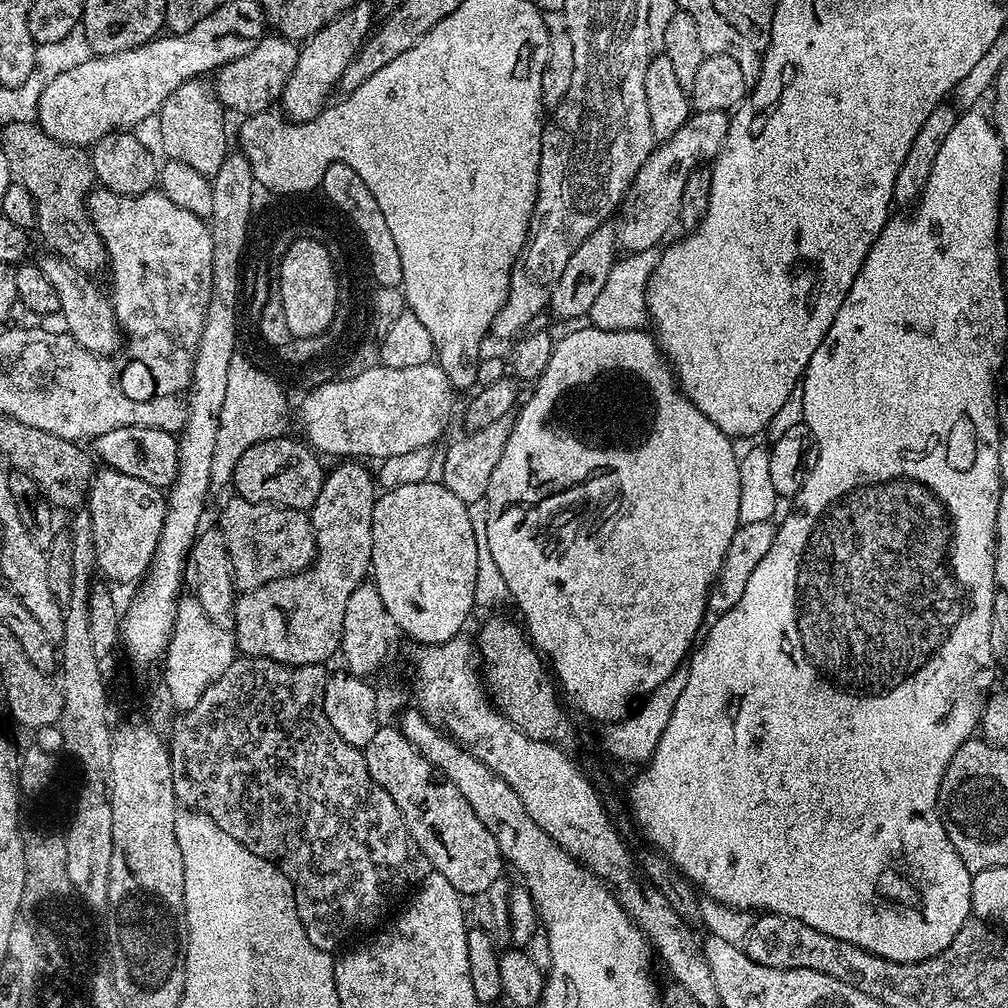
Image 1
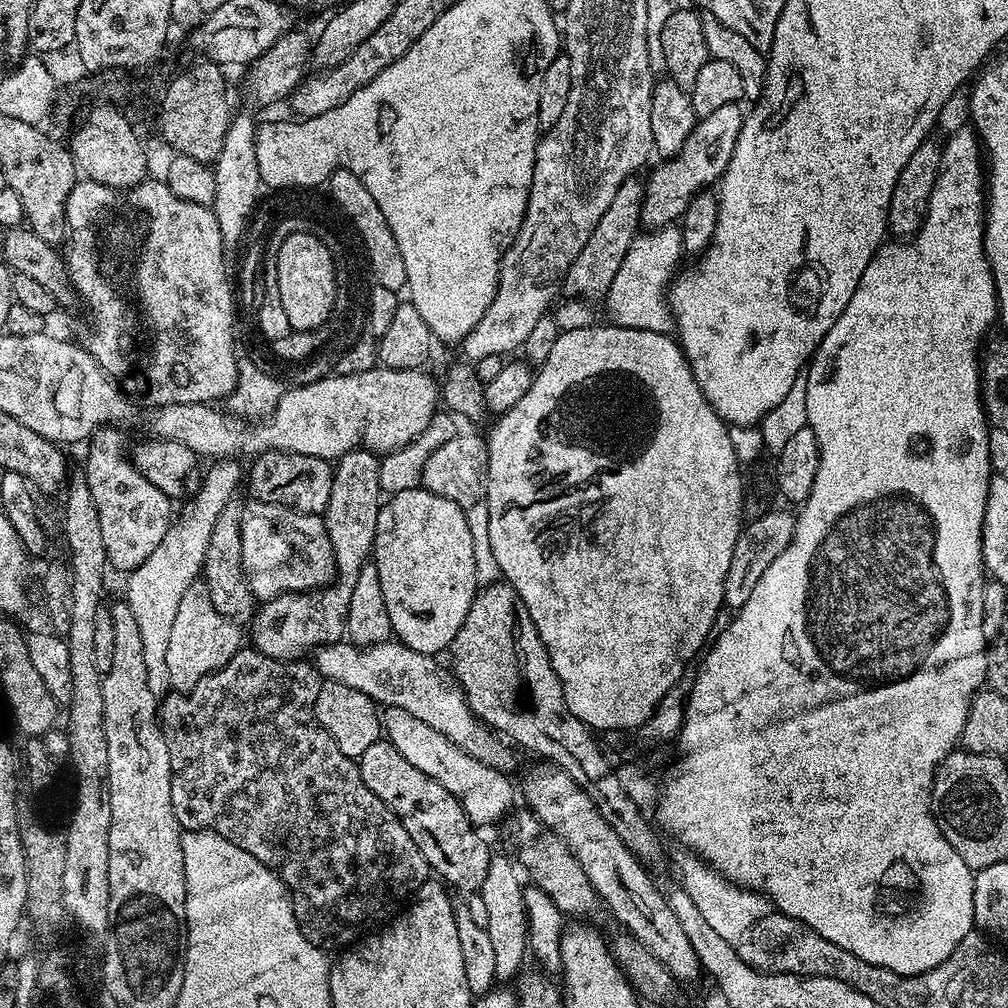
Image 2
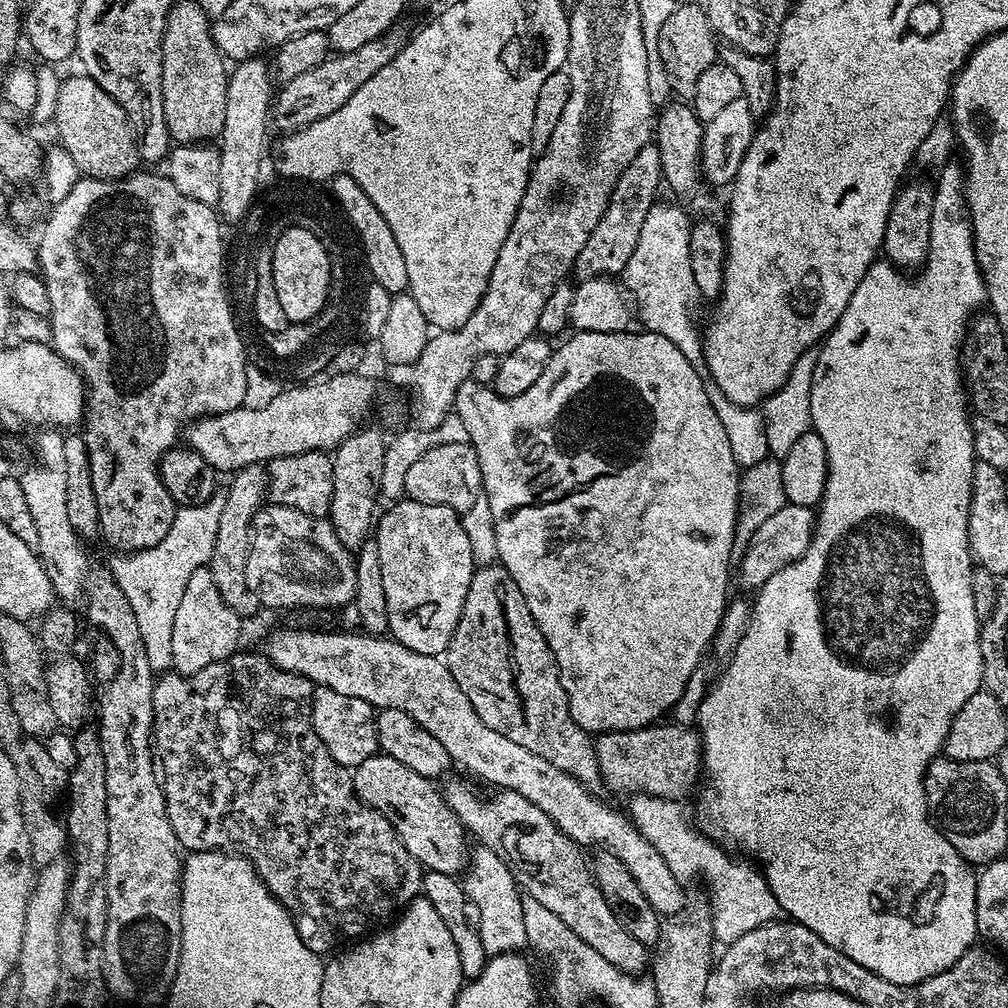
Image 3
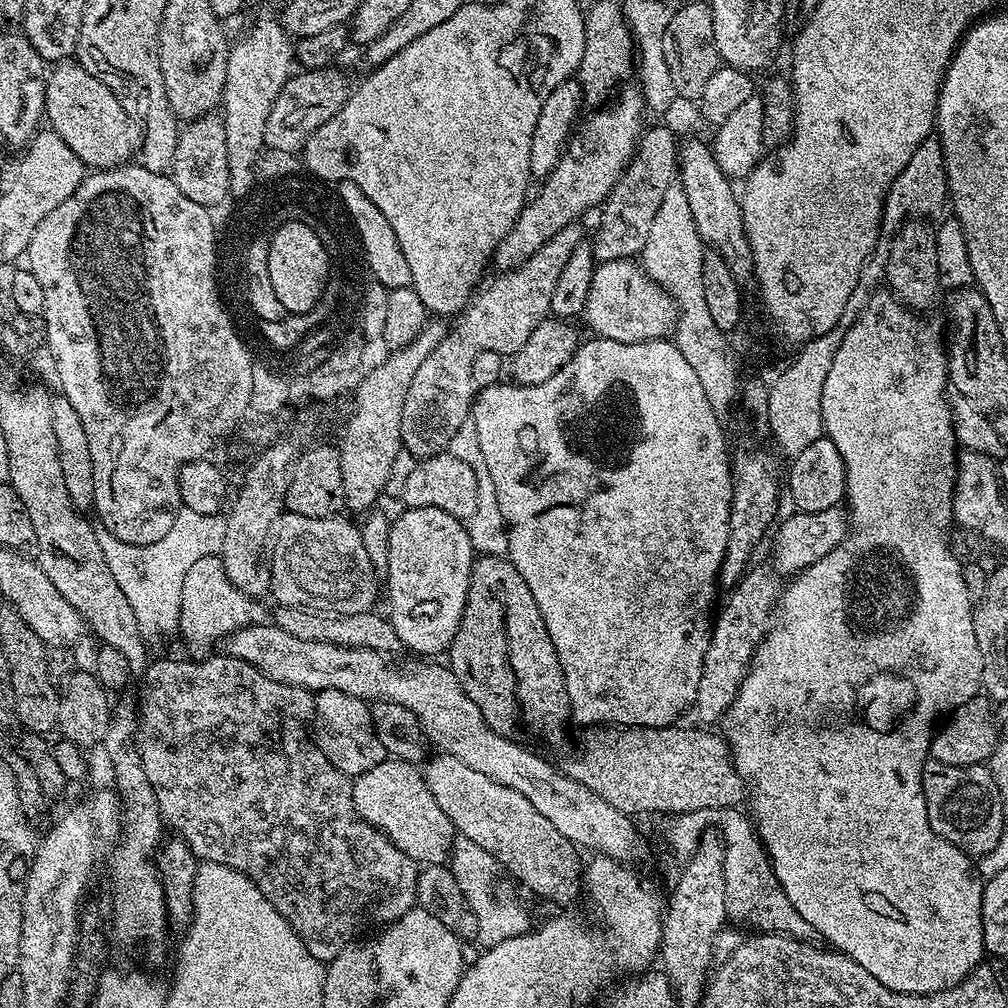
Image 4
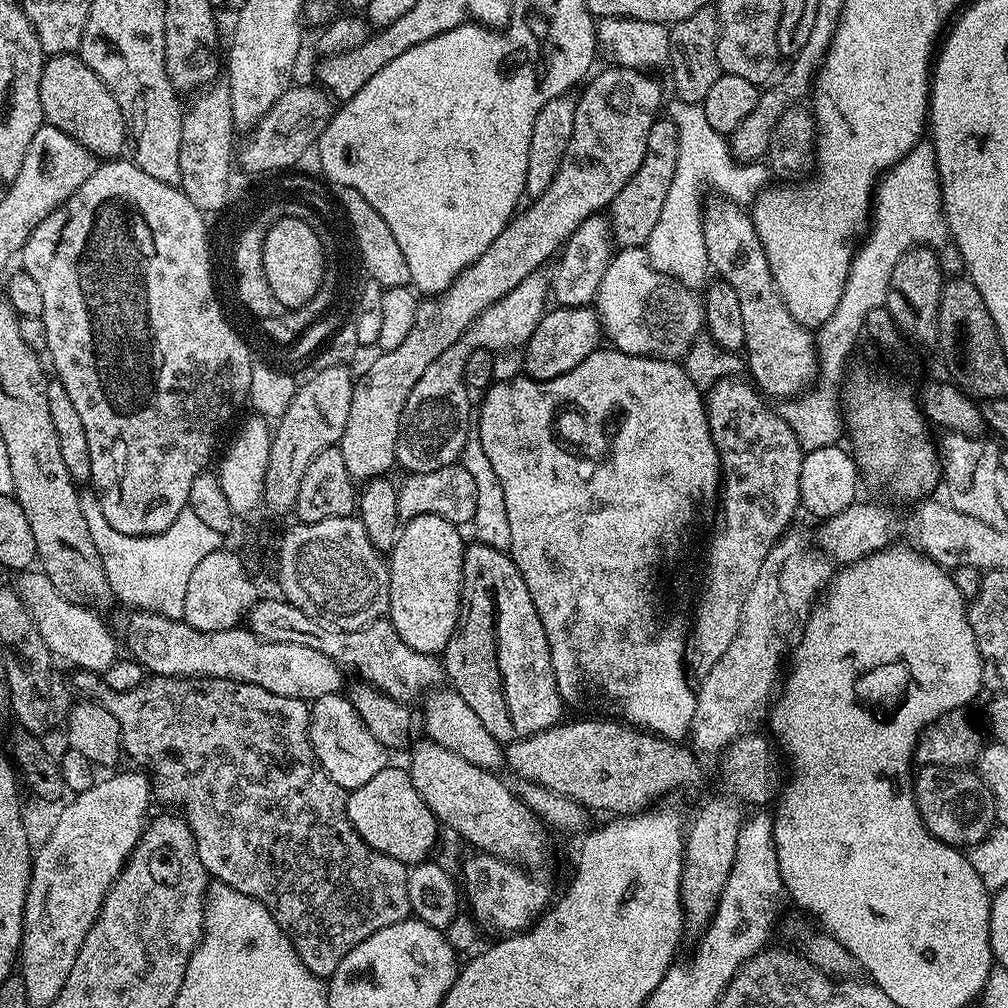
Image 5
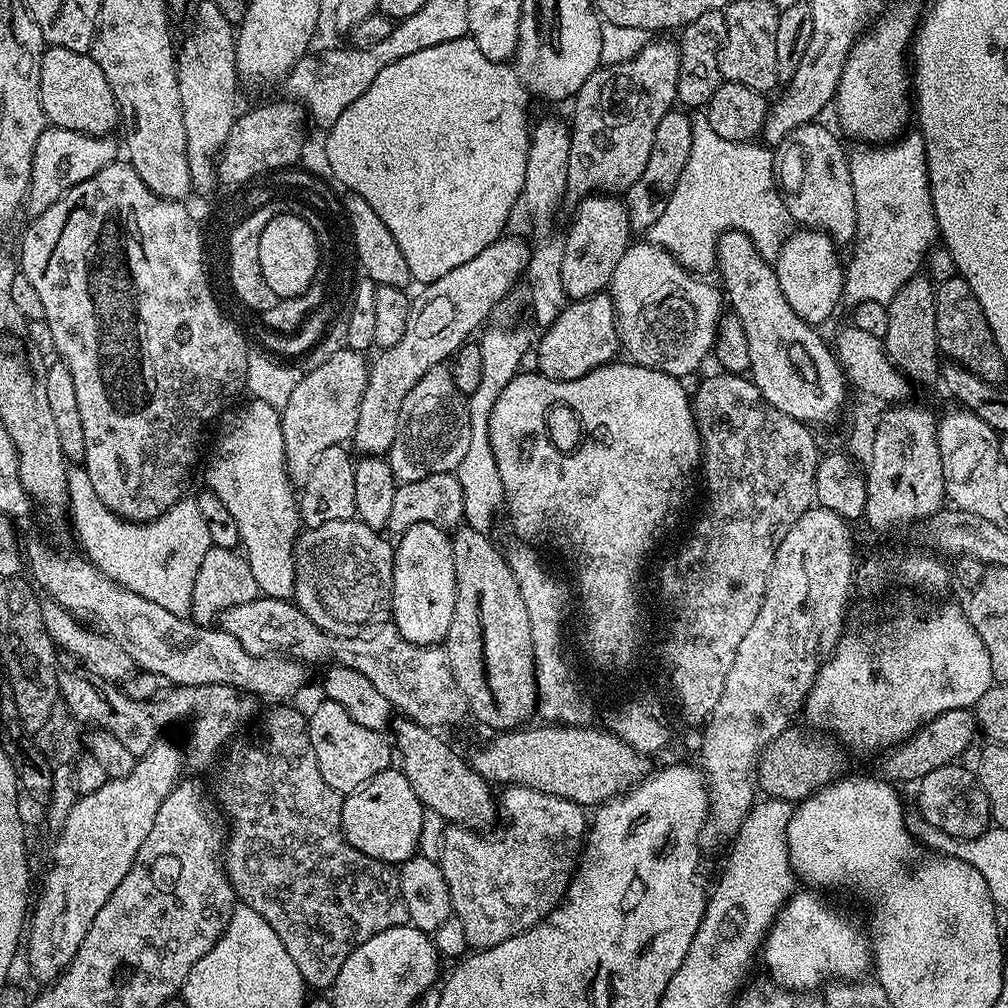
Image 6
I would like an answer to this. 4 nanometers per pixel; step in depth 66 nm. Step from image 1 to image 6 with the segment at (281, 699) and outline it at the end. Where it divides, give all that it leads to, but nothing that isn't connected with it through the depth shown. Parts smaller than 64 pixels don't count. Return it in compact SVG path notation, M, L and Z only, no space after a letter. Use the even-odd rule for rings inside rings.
M64 660L64 670L59 683L59 699L66 702L70 714L81 725L109 732L130 750L136 757L145 756L156 741L165 735L171 724L179 720L188 720L192 716L192 733L186 744L186 764L189 769L197 768L208 772L220 760L220 755L228 748L228 743L240 732L240 727L247 722L255 710L257 701L242 698L239 688L231 684L203 684L202 686L179 686L165 691L154 700L135 700L124 693L123 687L109 682L106 678L96 680L85 673L72 669ZM272 706L268 713L260 720L260 729L256 737L249 744L236 744L228 752L228 761L220 768L220 781L216 784L216 796L220 799L222 807L228 811L228 820L232 823L232 833L226 836L226 855L223 857L224 871L228 873L228 881L232 889L236 891L236 899L243 907L252 908L282 938L282 946L286 946L286 954L294 958L298 966L298 974L302 974L305 985L309 989L331 989L332 983L338 978L338 970L342 970L342 962L350 958L350 954L366 938L374 938L374 934L382 934L382 930L390 930L399 924L409 923L406 902L400 896L400 877L397 869L391 864L383 864L380 860L370 858L362 854L362 850L354 850L350 842L346 842L342 830L342 806L344 796L336 792L330 786L326 786L326 778L322 778L322 770L318 770L318 758L314 758L314 746L310 746L310 734L305 713L300 713L296 708L284 708L288 706Z

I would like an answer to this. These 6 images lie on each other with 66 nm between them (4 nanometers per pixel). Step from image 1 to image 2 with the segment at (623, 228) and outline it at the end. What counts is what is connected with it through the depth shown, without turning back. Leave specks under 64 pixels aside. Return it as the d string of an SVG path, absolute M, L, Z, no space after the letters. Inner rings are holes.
M731 104L714 110L714 114L699 117L680 153L675 158L660 162L660 165L646 176L640 215L641 225L645 229L675 225L697 192L715 185L724 177L726 166L730 166L730 158L734 158L734 146L738 146L738 134L744 125L745 113L740 110L740 104Z

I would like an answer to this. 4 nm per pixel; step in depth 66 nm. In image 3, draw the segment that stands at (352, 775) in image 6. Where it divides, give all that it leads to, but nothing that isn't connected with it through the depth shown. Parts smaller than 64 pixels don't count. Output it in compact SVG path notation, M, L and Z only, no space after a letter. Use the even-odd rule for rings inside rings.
M317 687L312 693L312 725L322 738L322 746L330 750L330 758L344 768L354 770L366 758L377 755L378 726L376 725L377 709L370 702L362 702L362 698L350 698L350 694L338 694L338 690Z

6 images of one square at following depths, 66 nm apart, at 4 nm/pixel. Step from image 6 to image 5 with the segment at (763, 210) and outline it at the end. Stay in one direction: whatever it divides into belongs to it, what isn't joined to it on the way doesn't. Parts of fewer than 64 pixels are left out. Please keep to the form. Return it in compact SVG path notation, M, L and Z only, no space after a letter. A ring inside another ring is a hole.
M677 99L671 103L669 108L667 105L666 116L678 130L678 166L674 170L674 182L670 182L670 190L666 193L662 215L658 217L654 230L650 230L646 251L650 262L662 274L674 278L683 288L700 290L710 280L706 238L702 238L702 209L706 203L704 184L716 184L721 197L737 206L748 206L769 183L770 172L763 163L741 162L733 156L725 133L710 126L703 104Z

